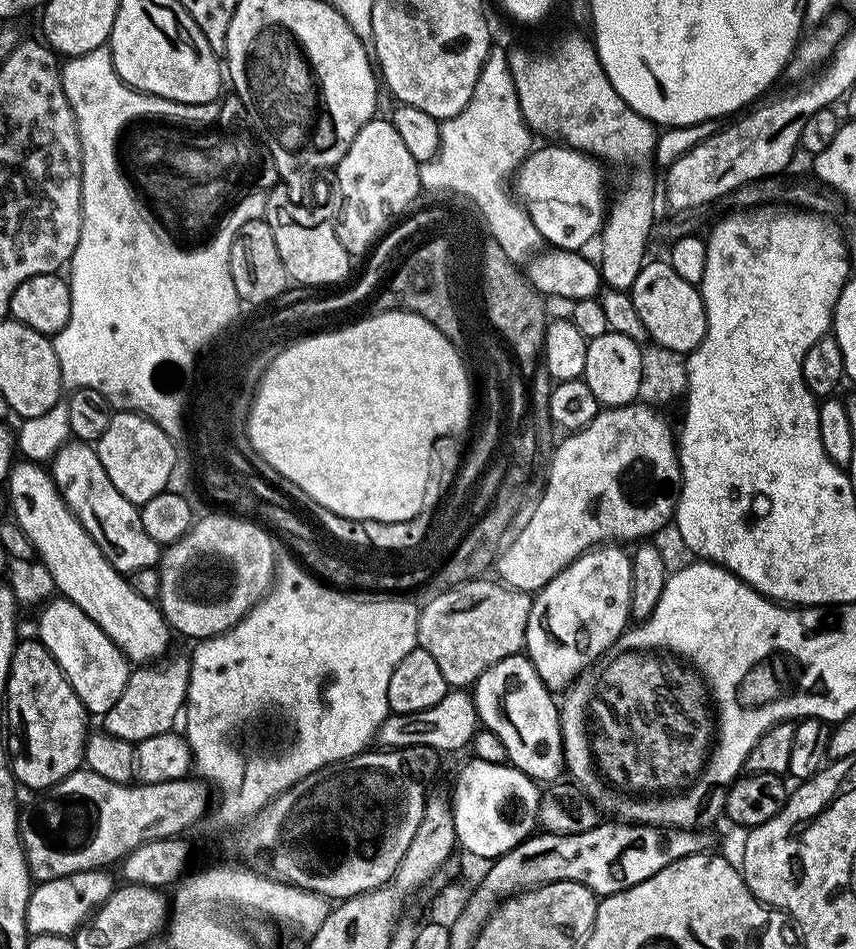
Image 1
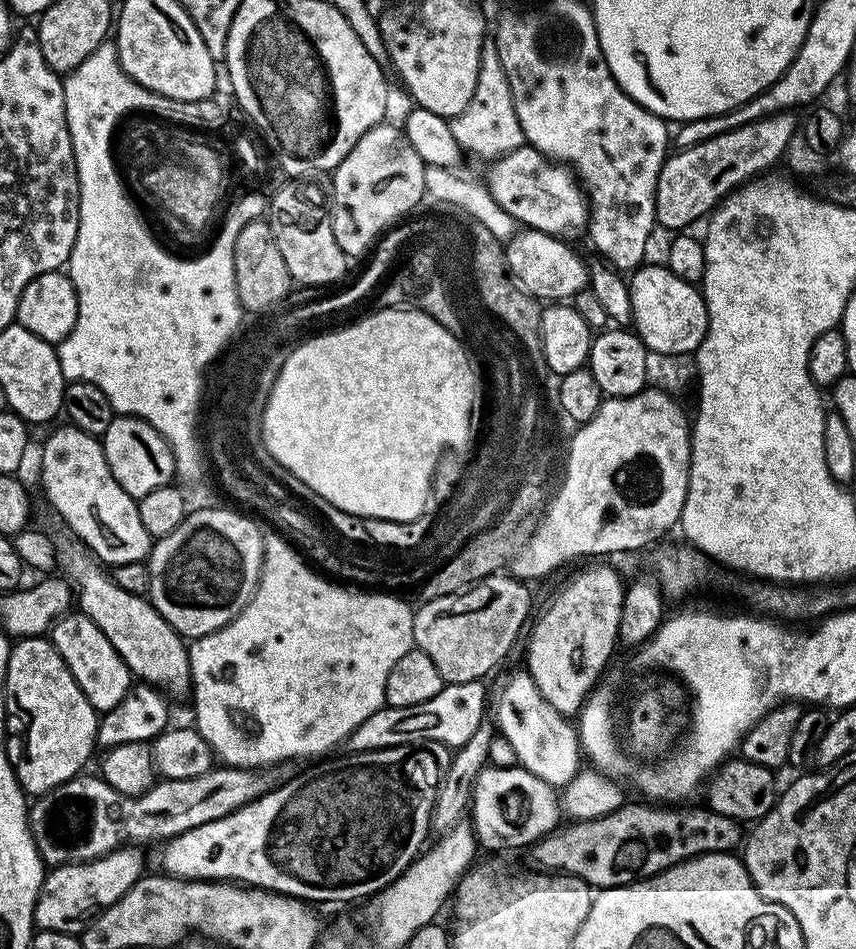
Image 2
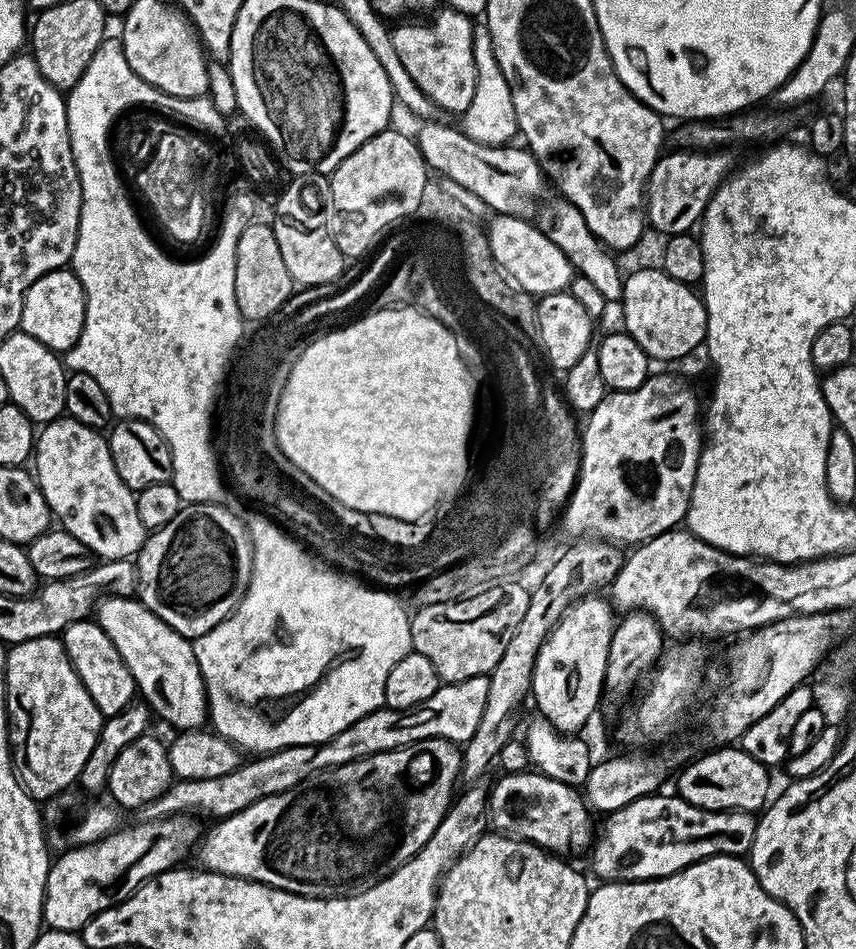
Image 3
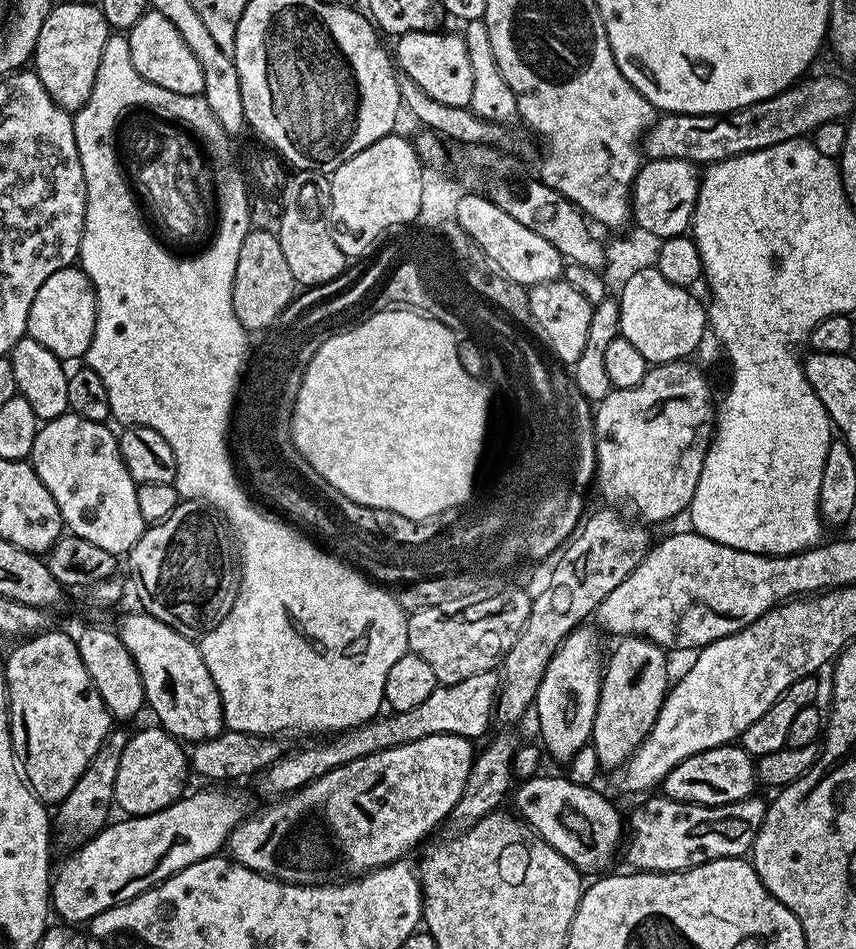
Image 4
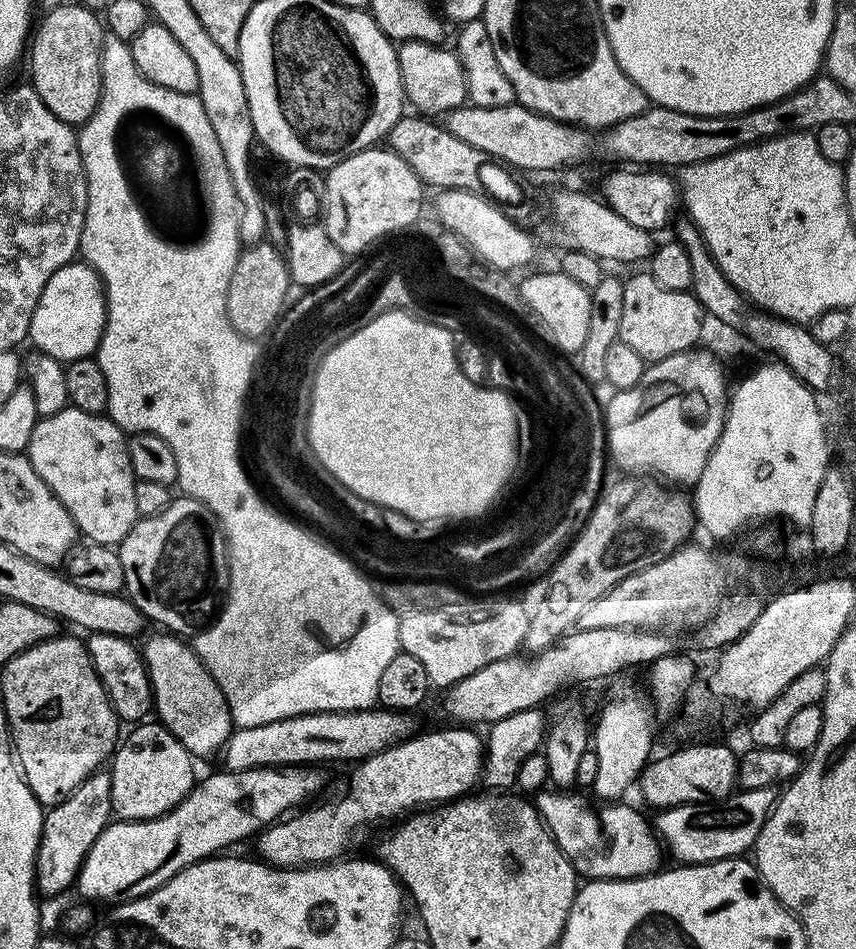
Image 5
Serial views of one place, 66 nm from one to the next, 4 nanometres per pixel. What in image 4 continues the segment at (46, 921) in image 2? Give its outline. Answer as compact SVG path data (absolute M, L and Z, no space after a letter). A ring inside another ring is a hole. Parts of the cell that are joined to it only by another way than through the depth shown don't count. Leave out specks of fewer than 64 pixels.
M208 786L205 792L192 792L189 791L187 794L180 797L170 806L166 806L162 810L158 810L154 814L146 814L145 816L128 816L127 818L120 818L120 820L115 824L115 822L109 823L104 827L100 833L96 836L91 837L84 841L83 844L79 845L76 853L61 866L60 869L55 869L54 875L50 880L50 908L53 913L56 912L61 921L69 926L80 926L89 920L93 920L98 914L102 914L102 910L110 910L110 906L118 906L119 904L124 904L130 898L134 898L138 894L142 894L146 890L150 890L156 884L161 884L166 878L170 878L175 872L181 872L186 870L186 866L194 866L194 862L202 862L206 858L217 855L227 845L228 835L235 830L246 819L246 811L244 812L244 800L240 796L223 796L219 792L219 787Z

